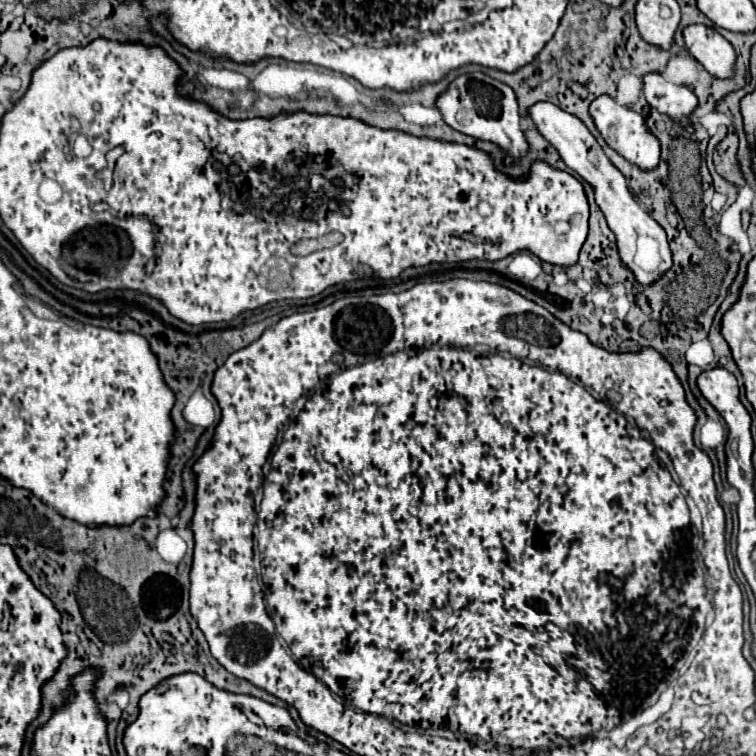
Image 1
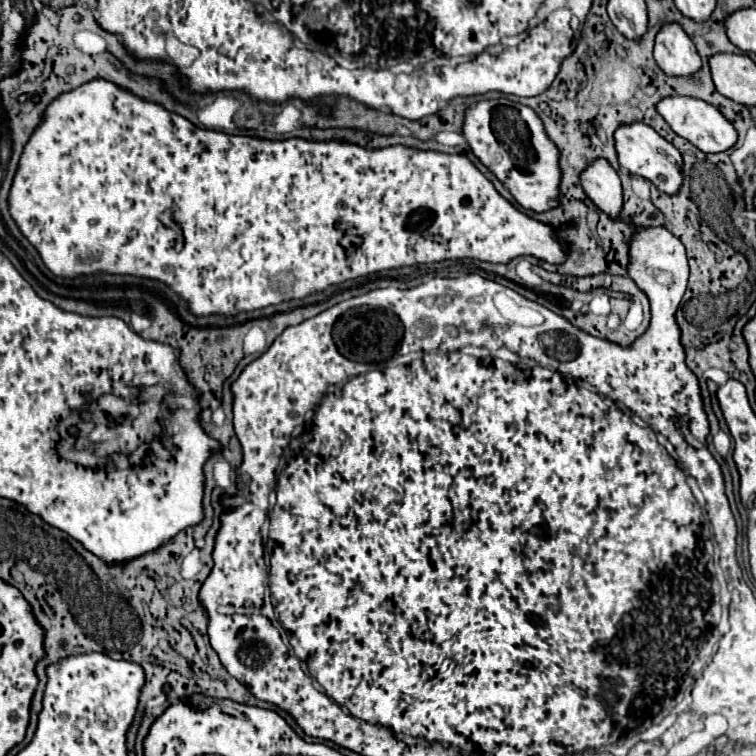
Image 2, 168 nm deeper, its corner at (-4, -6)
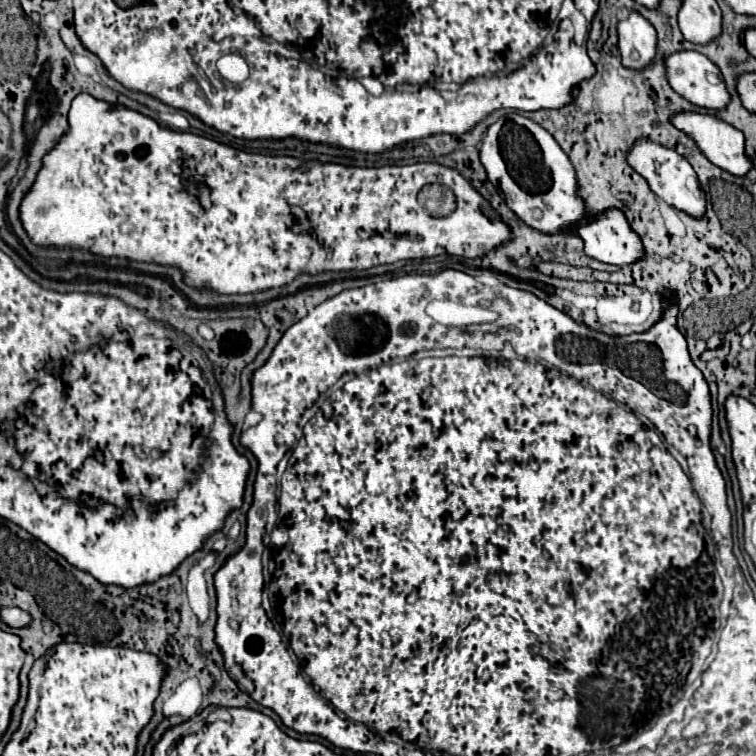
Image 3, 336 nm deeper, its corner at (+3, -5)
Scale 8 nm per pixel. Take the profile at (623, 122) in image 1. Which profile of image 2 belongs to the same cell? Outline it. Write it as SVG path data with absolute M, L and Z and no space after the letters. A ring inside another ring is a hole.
M634 122L632 126L624 124L616 130L614 138L616 138L616 152L618 152L618 160L620 160L622 168L626 168L630 174L644 176L664 194L674 196L674 194L680 192L680 188L684 184L682 154L668 140L664 140L654 128L650 128L642 122Z

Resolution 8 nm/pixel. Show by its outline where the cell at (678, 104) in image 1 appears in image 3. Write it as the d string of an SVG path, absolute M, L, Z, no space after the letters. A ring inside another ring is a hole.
M679 111L679 113L675 113L669 121L671 121L673 127L677 127L679 131L685 131L685 135L689 135L689 137L697 143L697 147L701 149L701 153L703 153L713 165L717 165L717 167L729 171L731 175L741 177L741 175L745 175L745 173L753 167L751 161L745 157L745 151L743 151L743 143L745 143L743 133L737 131L735 127L729 127L729 123L717 119L715 115L709 115L709 113L695 113L695 111Z

